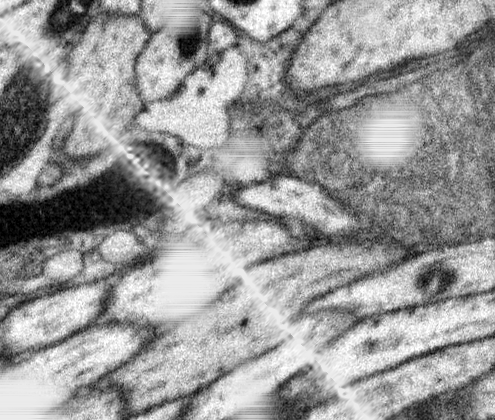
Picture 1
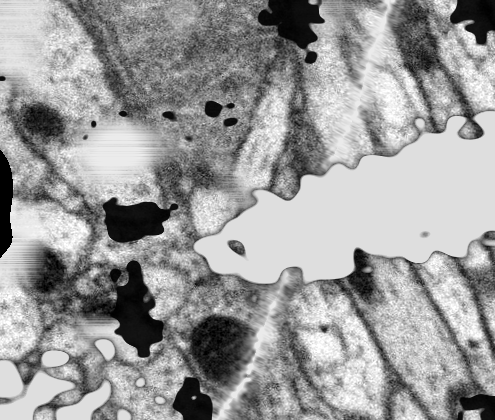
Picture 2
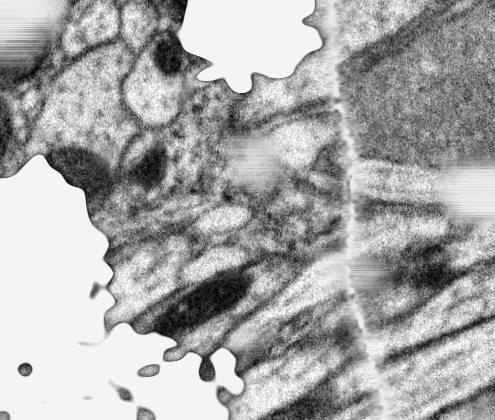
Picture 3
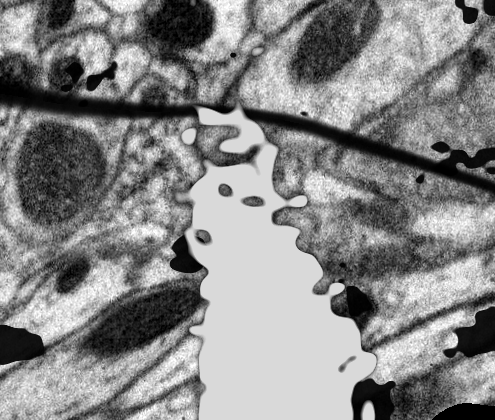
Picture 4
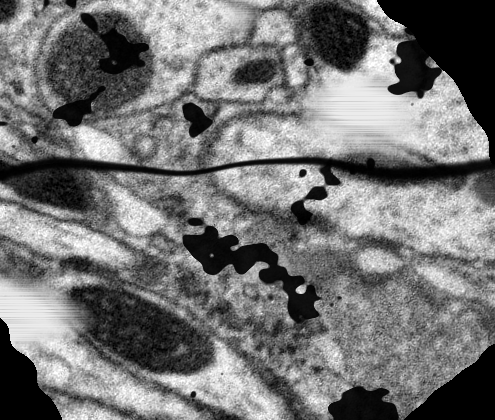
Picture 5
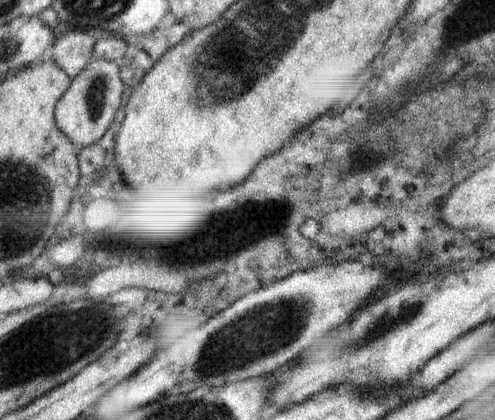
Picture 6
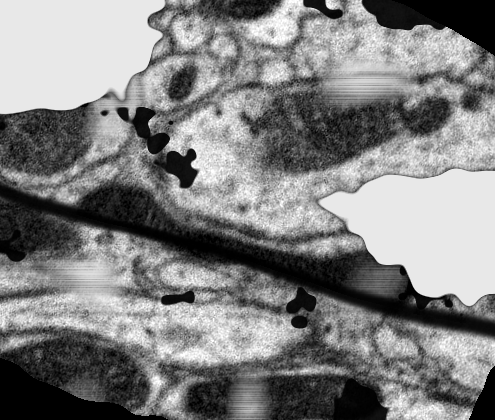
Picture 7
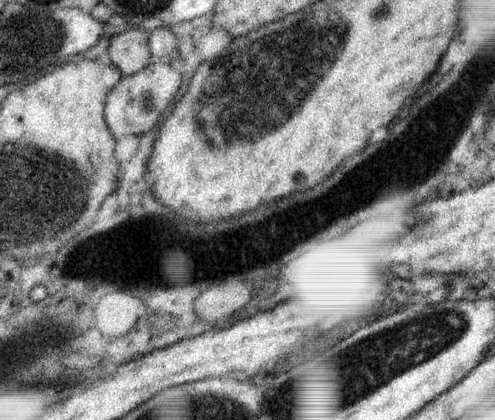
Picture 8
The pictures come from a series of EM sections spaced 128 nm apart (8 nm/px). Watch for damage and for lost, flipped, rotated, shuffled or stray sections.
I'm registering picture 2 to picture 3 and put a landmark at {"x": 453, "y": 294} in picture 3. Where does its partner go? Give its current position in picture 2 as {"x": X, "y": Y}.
{"x": 390, "y": 43}

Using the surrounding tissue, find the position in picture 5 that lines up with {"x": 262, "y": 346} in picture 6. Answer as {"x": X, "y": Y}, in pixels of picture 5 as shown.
{"x": 122, "y": 335}

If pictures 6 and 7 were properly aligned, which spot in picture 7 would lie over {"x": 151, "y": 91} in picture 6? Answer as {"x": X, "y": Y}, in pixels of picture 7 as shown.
{"x": 247, "y": 106}

